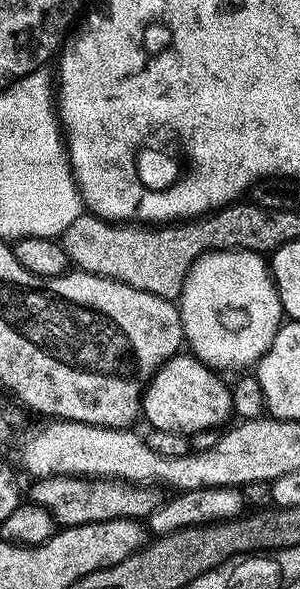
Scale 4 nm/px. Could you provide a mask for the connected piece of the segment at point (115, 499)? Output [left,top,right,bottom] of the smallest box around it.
[30,474,165,527]

